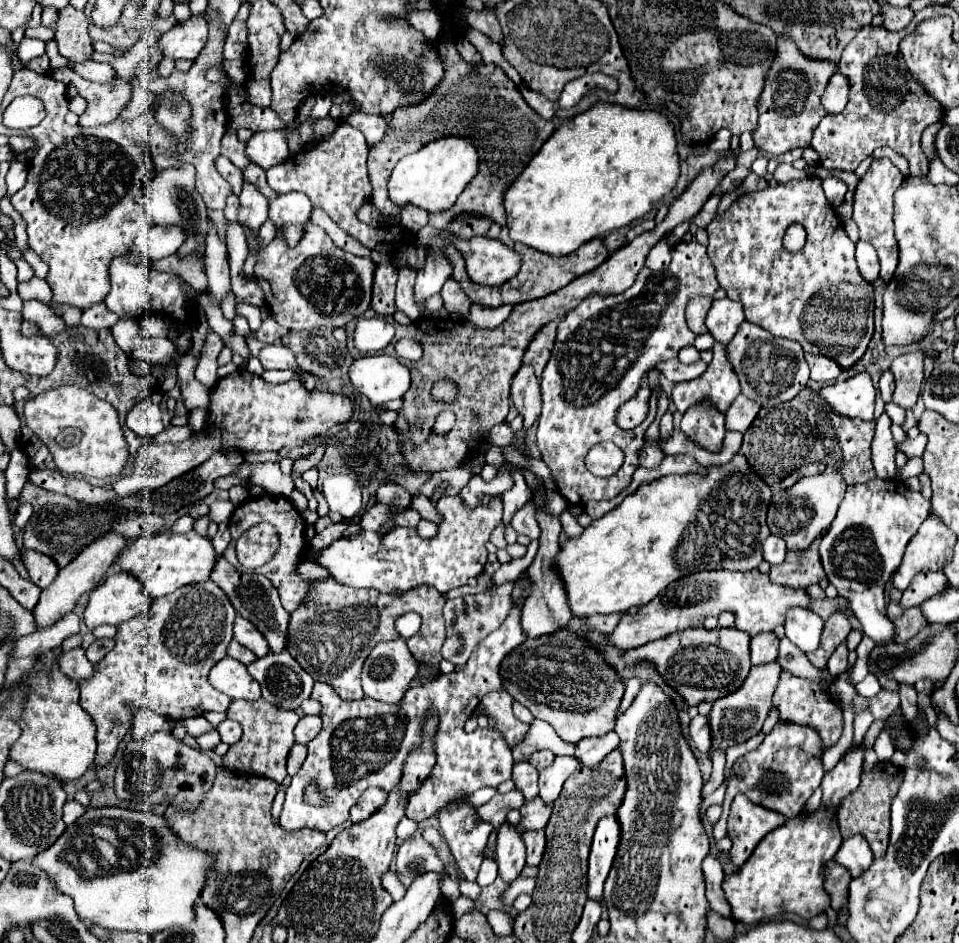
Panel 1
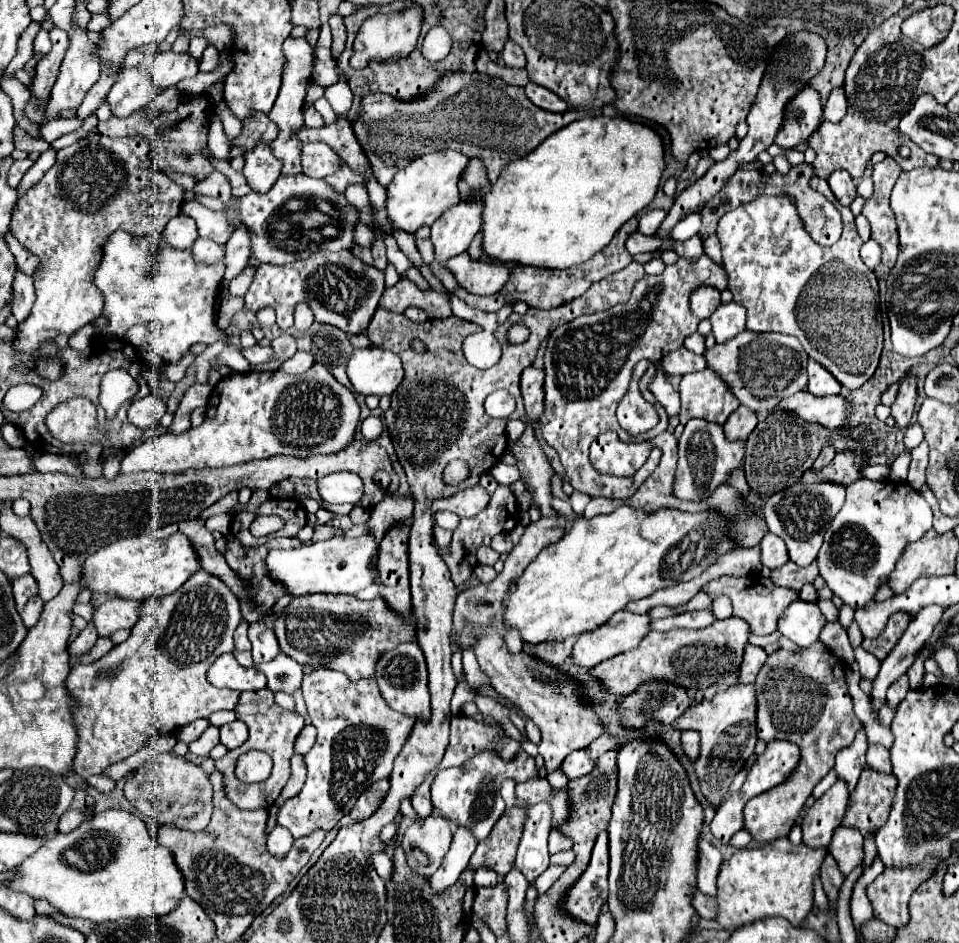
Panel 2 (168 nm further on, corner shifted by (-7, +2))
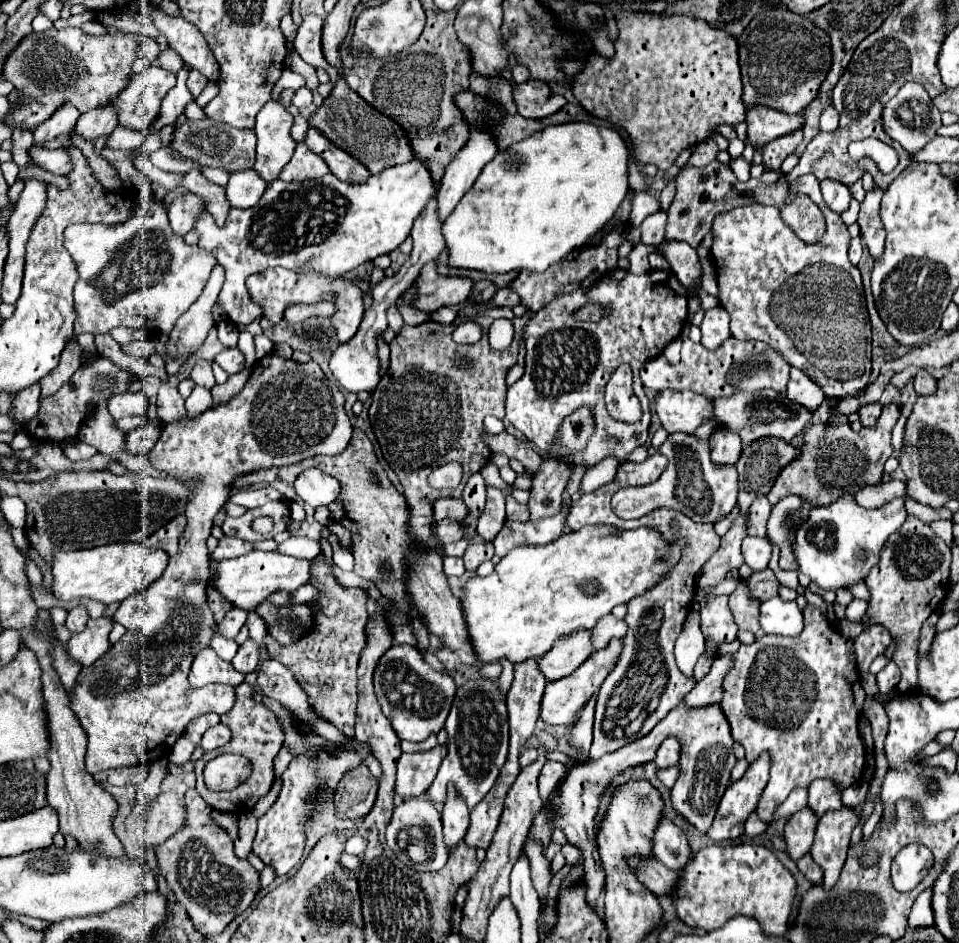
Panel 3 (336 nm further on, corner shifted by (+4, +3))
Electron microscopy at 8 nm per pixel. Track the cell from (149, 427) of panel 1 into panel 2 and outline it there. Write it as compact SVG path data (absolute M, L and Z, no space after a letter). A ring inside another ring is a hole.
M148 395L144 399L138 399L128 409L128 421L140 429L156 427L166 413L166 405L158 395Z

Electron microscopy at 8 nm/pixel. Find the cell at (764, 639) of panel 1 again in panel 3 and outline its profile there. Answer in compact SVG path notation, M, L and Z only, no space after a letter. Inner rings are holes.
M729 656L715 658L709 674L695 684L695 688L683 696L683 704L687 708L703 708L709 704L717 704L721 700L721 676L729 670Z

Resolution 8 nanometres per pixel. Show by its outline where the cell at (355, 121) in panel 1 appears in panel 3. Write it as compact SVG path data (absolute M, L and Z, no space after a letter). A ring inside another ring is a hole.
M315 14L303 16L303 22L299 26L293 46L305 62L309 62L315 68L325 68L333 80L333 76L337 76L337 72L333 72L333 68L329 68L329 64L325 64L325 58L321 56L321 44L319 44L321 28L323 28L323 20L319 16L315 16Z

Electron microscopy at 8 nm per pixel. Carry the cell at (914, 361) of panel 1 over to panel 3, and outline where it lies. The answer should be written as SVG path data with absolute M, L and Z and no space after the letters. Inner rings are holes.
M889 404L883 408L879 420L871 428L853 432L849 424L813 424L803 430L803 444L799 456L791 460L777 476L769 502L777 504L781 498L795 494L813 506L827 506L843 494L855 494L857 490L873 484L881 484L883 464L893 454L891 428L899 418L899 406Z

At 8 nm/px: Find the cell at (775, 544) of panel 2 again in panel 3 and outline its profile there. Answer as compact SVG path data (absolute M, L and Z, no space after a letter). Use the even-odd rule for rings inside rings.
M747 536L743 540L743 558L745 558L745 564L751 568L751 570L765 570L767 564L769 564L769 558L771 558L771 544L767 538L753 538L753 536Z

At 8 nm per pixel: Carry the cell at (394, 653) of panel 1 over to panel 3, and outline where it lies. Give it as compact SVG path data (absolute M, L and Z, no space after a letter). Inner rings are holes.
M407 644L391 646L375 668L375 694L379 706L401 740L423 742L431 734L437 734L445 724L455 690L457 686L449 674L431 668L423 660L421 652ZM427 684L429 684L429 700L427 700Z

